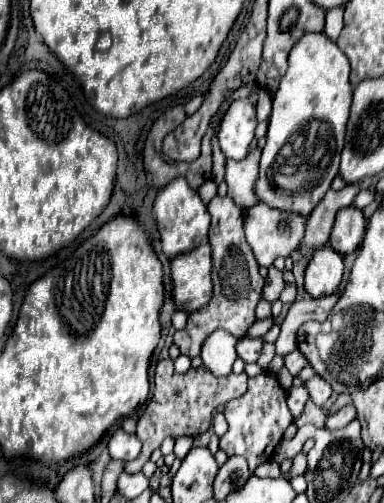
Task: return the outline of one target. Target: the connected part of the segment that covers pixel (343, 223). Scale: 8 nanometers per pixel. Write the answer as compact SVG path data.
M355 207L341 209L335 217L335 225L333 225L333 231L329 237L331 247L343 255L357 251L363 241L363 235L365 235L365 225L367 225L367 221L365 221L361 209L355 209Z

